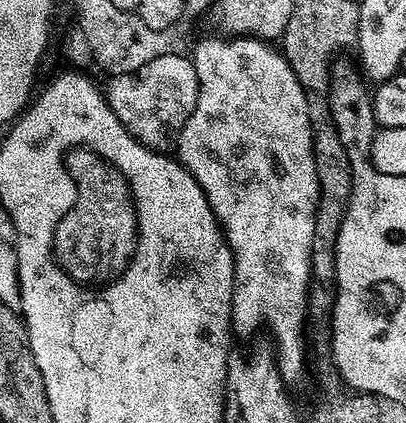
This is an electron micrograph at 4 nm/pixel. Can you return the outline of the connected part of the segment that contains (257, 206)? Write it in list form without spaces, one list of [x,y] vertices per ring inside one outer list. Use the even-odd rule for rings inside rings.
[[[218,36],[219,38],[203,38],[194,43],[193,61],[195,63],[195,76],[199,91],[193,112],[189,120],[185,120],[179,132],[177,147],[179,146],[178,161],[195,177],[201,192],[206,196],[208,205],[214,214],[215,221],[231,249],[231,264],[234,278],[231,288],[231,329],[236,335],[251,334],[262,326],[267,326],[269,333],[275,337],[274,353],[277,355],[279,374],[284,383],[292,384],[305,372],[305,343],[304,322],[307,314],[307,286],[310,284],[310,241],[313,240],[315,209],[318,206],[319,186],[317,168],[314,166],[314,152],[311,146],[311,132],[309,114],[306,112],[307,92],[302,90],[302,84],[289,68],[286,58],[274,45],[250,36]]]

